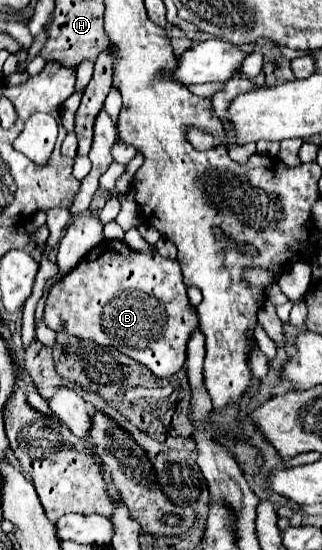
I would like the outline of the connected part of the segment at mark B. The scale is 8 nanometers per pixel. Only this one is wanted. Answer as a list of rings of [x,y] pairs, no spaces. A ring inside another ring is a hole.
[[[107,239],[89,251],[89,255],[73,271],[69,271],[69,275],[51,287],[45,305],[45,323],[53,331],[65,331],[69,335],[95,341],[97,345],[117,347],[117,351],[143,363],[157,377],[171,377],[185,365],[189,337],[199,327],[197,309],[187,299],[187,287],[177,261],[169,261],[157,253],[137,253],[121,241]]]

